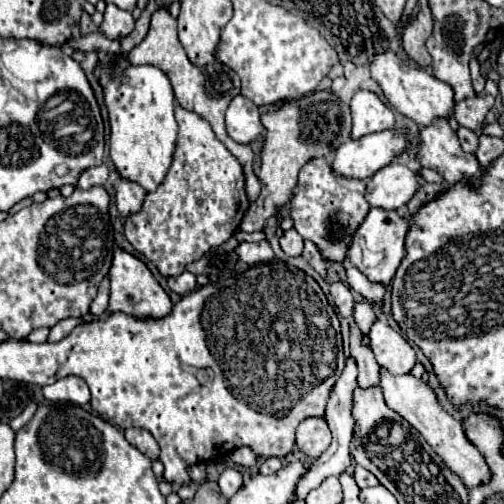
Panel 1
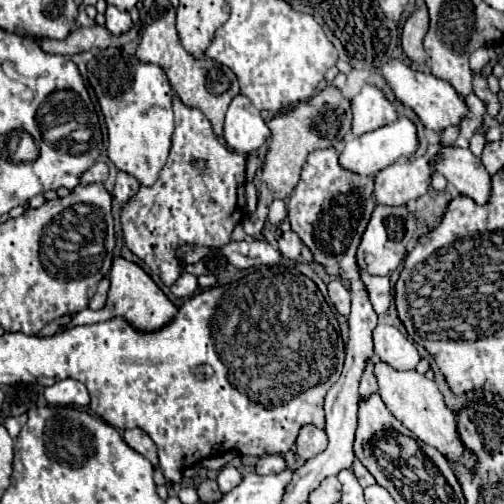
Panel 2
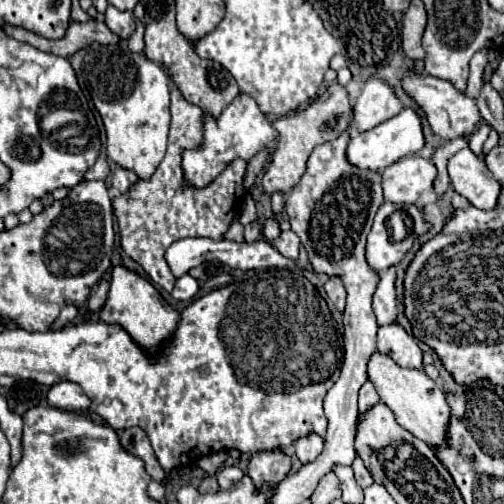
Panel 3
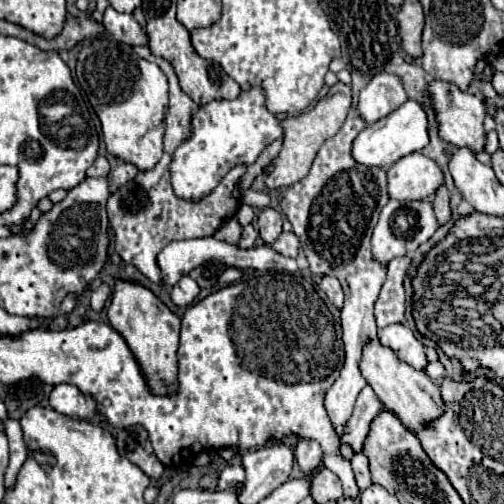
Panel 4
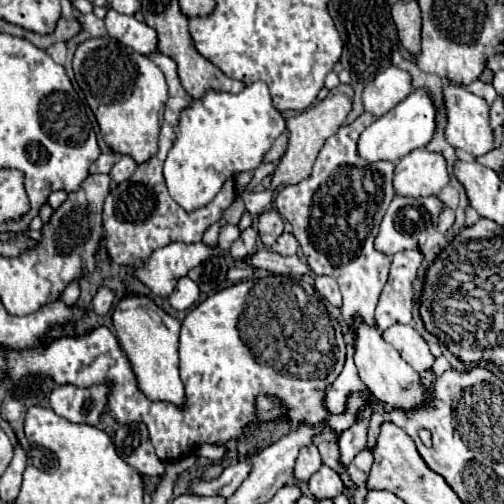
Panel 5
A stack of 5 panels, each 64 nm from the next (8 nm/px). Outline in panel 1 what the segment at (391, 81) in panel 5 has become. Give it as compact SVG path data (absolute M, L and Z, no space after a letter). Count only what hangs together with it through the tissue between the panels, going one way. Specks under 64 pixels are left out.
M358 90L350 102L350 110L352 138L394 128L394 112L374 92Z

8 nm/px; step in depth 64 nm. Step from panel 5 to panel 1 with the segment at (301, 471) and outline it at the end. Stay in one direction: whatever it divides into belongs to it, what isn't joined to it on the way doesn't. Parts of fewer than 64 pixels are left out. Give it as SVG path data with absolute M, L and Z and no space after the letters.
M312 416L308 420L302 420L296 428L296 444L302 454L306 454L310 460L318 458L332 442L332 432L328 428L328 422L324 416Z

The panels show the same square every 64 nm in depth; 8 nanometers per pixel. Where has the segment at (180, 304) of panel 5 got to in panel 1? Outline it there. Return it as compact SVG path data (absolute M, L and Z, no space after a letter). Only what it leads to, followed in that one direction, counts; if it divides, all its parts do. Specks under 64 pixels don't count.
M182 272L178 276L168 276L168 288L180 296L196 290L196 276L192 272Z

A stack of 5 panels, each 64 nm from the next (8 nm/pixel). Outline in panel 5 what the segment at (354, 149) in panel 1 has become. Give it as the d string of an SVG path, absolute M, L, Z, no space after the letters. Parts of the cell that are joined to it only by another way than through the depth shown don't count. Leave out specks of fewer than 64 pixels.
M414 90L396 108L392 108L388 114L384 114L376 122L372 122L360 134L358 156L368 162L380 162L380 160L396 162L396 160L404 158L408 152L416 150L416 148L424 148L434 136L434 128L436 128L434 116L436 116L436 108L432 104L430 94L426 90Z

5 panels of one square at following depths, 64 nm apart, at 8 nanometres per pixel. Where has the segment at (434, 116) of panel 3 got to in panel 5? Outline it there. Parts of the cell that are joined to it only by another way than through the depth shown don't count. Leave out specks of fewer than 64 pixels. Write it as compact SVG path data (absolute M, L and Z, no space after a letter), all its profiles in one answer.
M444 84L442 94L444 94L446 122L448 122L444 136L446 136L448 144L472 154L474 158L490 152L492 150L492 128L488 124L490 106L484 102L484 98L480 98L480 96L472 94L468 88L456 86L456 84Z

